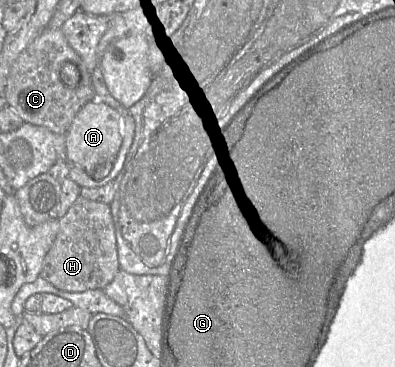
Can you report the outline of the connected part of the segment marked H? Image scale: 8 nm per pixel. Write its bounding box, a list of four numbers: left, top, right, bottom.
[40,196,119,292]

